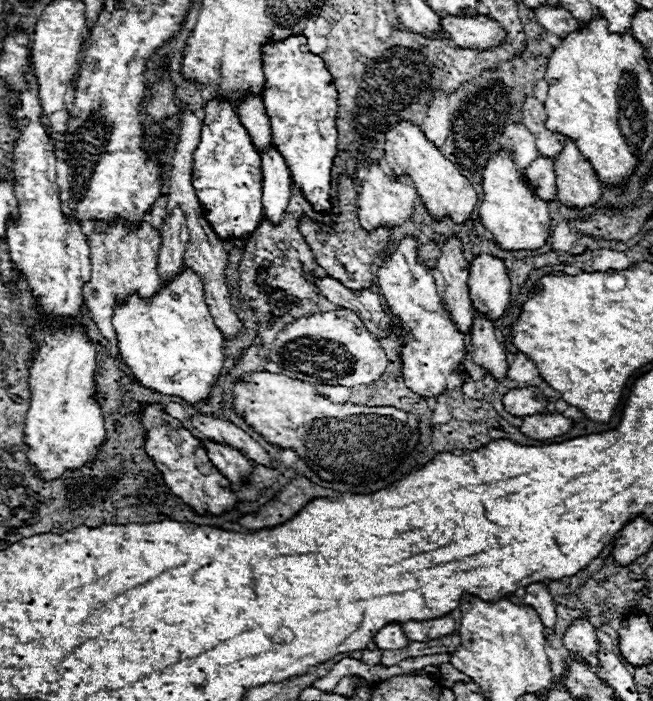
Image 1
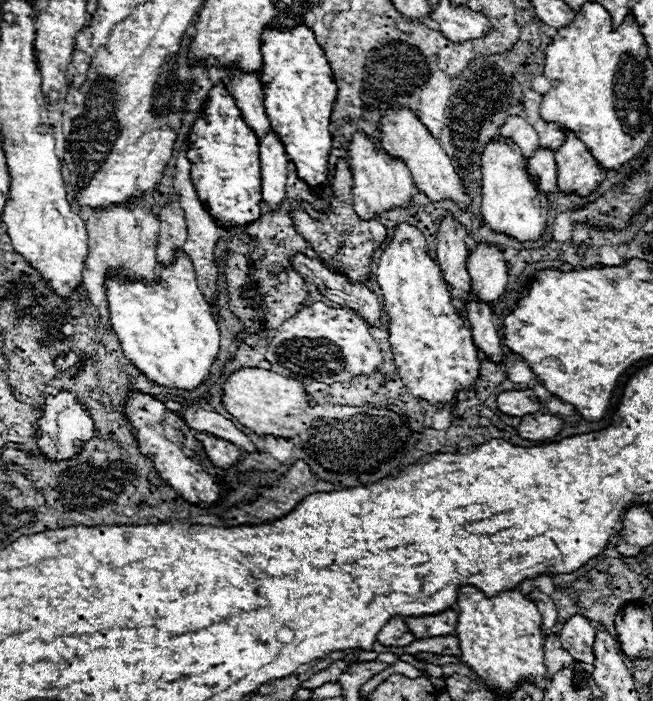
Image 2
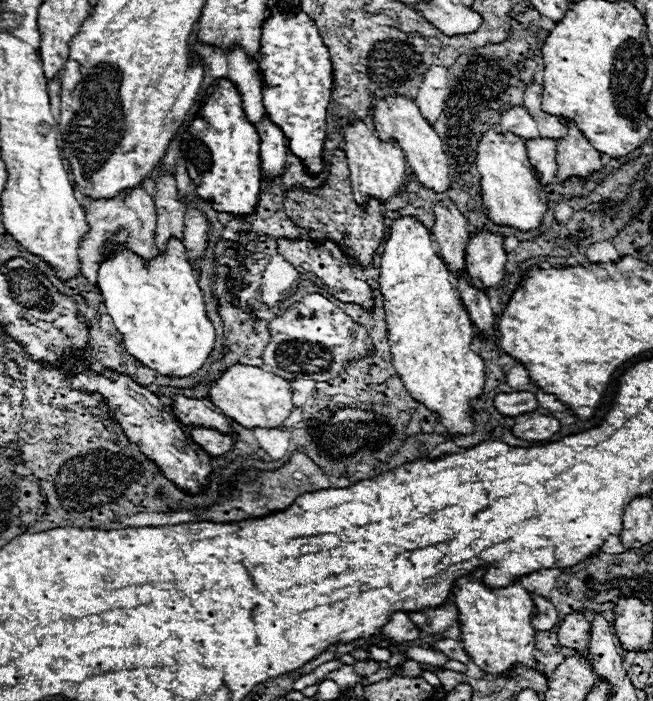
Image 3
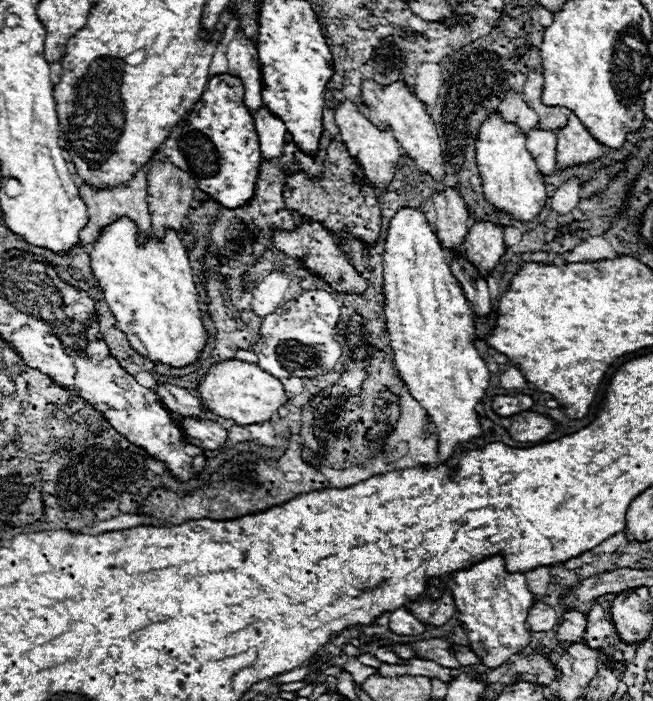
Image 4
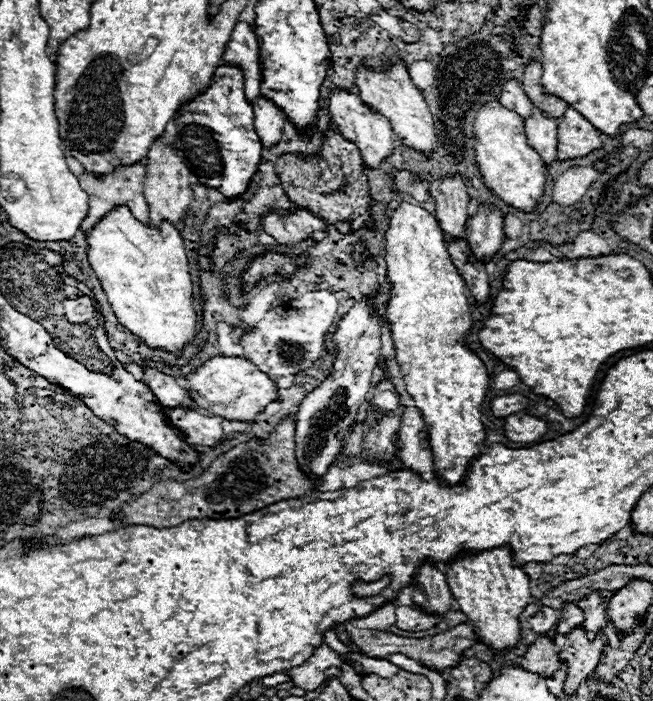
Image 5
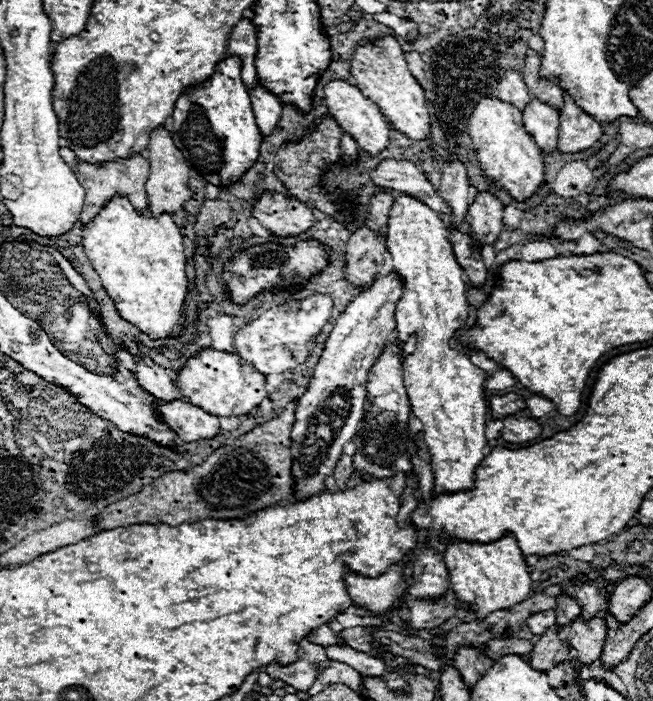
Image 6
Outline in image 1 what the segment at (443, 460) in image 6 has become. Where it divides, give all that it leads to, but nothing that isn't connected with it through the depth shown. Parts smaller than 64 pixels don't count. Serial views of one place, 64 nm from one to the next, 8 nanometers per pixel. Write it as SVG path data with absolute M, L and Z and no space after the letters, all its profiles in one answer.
M404 238L396 250L392 250L386 260L386 266L378 270L378 286L386 298L386 306L392 314L402 322L404 332L410 332L416 342L408 342L402 348L402 374L406 386L422 396L436 398L446 392L446 378L454 370L458 372L460 362L466 354L464 334L460 334L446 308L442 306L442 298L436 290L436 282L430 270L424 264L416 262L416 242L414 238Z

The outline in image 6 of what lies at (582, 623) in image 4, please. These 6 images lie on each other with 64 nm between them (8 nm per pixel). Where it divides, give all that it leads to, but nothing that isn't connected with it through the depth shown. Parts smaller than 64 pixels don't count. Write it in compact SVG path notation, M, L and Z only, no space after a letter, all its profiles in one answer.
M558 596L556 600L558 600L558 606L556 606L556 620L558 622L556 624L560 628L564 628L568 622L574 622L582 614L580 604L574 598L570 598L570 596Z

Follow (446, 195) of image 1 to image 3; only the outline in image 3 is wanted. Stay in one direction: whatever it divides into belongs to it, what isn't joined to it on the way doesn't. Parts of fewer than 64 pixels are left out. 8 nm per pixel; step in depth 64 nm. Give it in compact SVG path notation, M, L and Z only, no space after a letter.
M404 96L378 100L374 104L374 128L380 140L384 142L394 140L402 148L406 162L410 164L416 180L422 186L432 188L434 192L446 192L450 188L452 178L450 178L448 156L444 152L444 144L438 138L438 134L432 130L432 126L420 116L420 110L412 100L406 100Z

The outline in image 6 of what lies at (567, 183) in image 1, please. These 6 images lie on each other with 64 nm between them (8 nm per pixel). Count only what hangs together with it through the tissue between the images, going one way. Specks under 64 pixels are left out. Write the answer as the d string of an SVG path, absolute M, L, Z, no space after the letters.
M564 94L564 106L560 110L560 134L558 150L562 154L582 152L594 146L602 136L602 126L580 110L568 94Z

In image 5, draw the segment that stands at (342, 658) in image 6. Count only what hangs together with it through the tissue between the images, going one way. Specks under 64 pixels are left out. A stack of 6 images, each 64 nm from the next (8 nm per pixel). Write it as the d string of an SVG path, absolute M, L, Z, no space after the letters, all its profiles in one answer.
M358 652L346 654L346 656L342 656L342 658L352 658L352 660L356 660L356 662L360 662L360 664L362 664L364 672L368 672L368 674L376 674L376 676L382 676L382 678L392 678L392 676L400 670L398 666L390 664L388 660L368 658L368 656L362 656L362 654L358 654Z

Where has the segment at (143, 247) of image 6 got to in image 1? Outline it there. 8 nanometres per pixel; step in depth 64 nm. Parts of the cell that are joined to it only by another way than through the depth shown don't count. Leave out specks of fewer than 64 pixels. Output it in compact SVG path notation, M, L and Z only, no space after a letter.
M184 270L172 284L168 284L166 288L160 288L150 302L144 302L138 296L132 296L122 308L116 308L112 322L118 334L120 356L130 366L132 374L142 386L160 394L180 396L184 402L190 402L190 404L210 402L212 388L218 382L220 370L226 360L224 344L222 344L224 340L222 340L222 332L216 328L214 318L210 316L210 310L206 306L202 282L192 270Z

